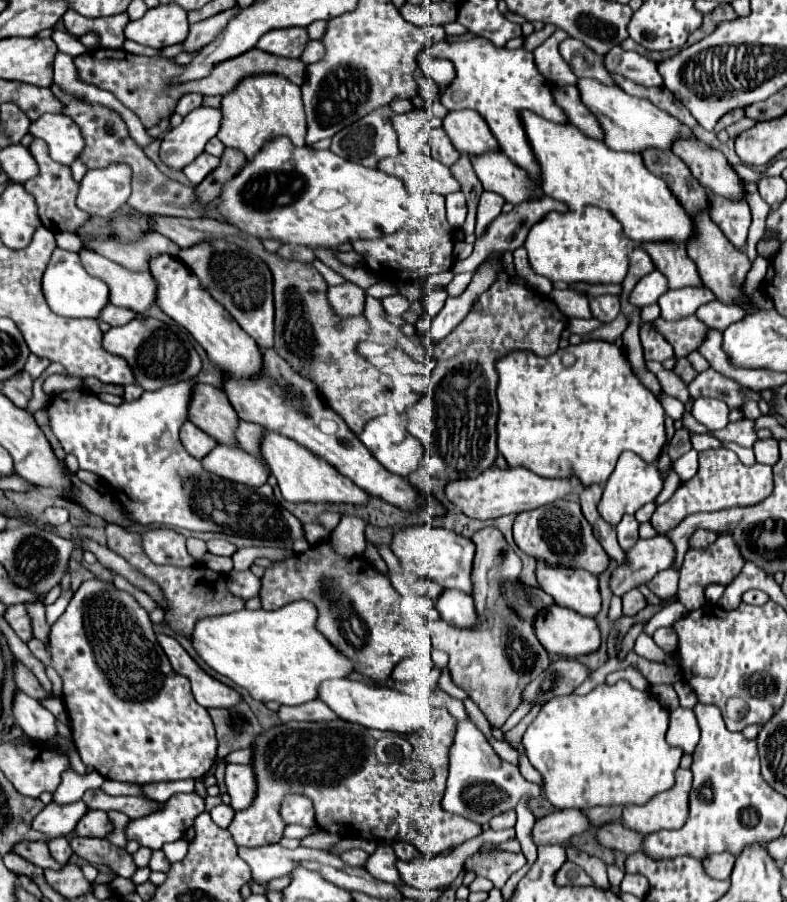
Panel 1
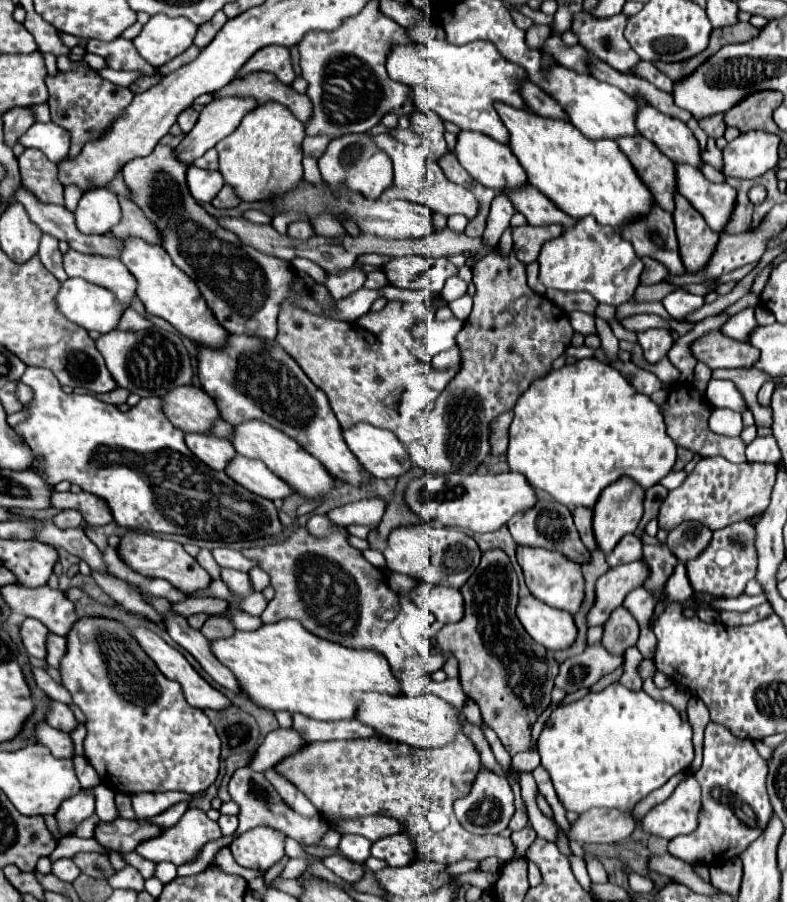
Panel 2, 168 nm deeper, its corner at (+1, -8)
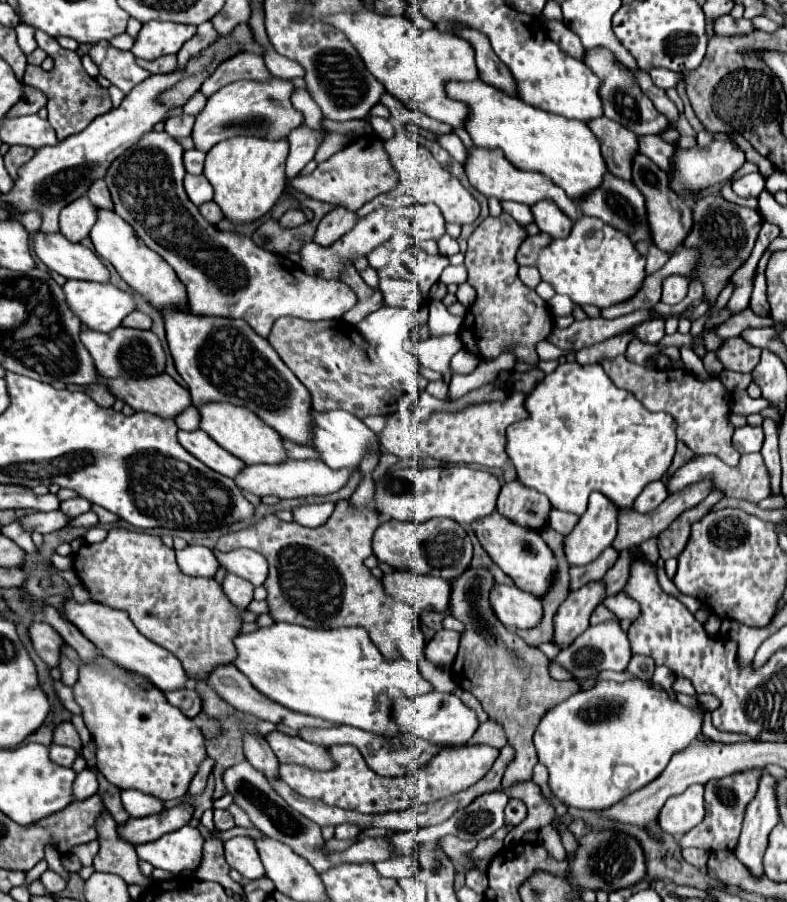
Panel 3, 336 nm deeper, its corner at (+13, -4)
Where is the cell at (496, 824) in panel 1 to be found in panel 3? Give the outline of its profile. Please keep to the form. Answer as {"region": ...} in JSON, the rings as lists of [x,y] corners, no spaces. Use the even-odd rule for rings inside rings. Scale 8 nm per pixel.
{"region":[[[510,799],[506,805],[506,825],[516,827],[526,817],[526,807],[518,799]]]}

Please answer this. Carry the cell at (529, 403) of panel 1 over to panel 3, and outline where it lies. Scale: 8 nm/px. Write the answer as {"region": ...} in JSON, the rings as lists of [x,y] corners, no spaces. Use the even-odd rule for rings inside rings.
{"region":[[[564,363],[564,365],[558,365],[558,369],[550,375],[546,375],[536,387],[534,391],[526,397],[524,401],[524,407],[528,409],[528,419],[520,421],[520,423],[514,423],[508,427],[508,441],[506,441],[506,453],[510,457],[510,461],[514,463],[516,467],[516,473],[518,473],[518,481],[526,487],[532,487],[536,489],[538,493],[544,493],[548,497],[548,501],[552,503],[554,509],[560,509],[560,511],[570,511],[570,513],[576,513],[576,515],[582,515],[586,511],[586,505],[588,505],[588,495],[592,491],[600,491],[604,493],[612,503],[616,503],[618,507],[632,507],[636,497],[640,495],[640,491],[650,483],[650,481],[656,481],[660,479],[666,469],[670,467],[672,463],[672,457],[674,457],[674,451],[676,451],[676,435],[674,435],[674,419],[668,417],[668,413],[652,413],[648,411],[640,401],[636,401],[634,395],[630,395],[628,391],[624,389],[618,389],[610,379],[608,375],[604,373],[604,369],[600,365],[578,365],[578,363]]]}

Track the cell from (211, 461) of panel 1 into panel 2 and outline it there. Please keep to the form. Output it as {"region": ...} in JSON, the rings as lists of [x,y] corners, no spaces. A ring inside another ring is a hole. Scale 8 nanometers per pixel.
{"region":[[[236,455],[236,461],[232,461],[232,465],[228,465],[226,473],[242,487],[246,487],[248,491],[260,495],[260,497],[266,497],[270,501],[276,501],[276,499],[286,499],[290,497],[294,491],[292,487],[276,477],[262,461],[258,459],[246,459],[246,457],[238,457]]]}

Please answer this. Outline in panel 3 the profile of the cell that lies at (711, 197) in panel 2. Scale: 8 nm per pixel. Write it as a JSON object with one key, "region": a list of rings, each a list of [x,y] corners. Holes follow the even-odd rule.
{"region":[[[638,137],[640,141],[640,153],[650,157],[660,169],[666,173],[672,171],[672,159],[674,159],[674,147],[668,145],[662,137]]]}

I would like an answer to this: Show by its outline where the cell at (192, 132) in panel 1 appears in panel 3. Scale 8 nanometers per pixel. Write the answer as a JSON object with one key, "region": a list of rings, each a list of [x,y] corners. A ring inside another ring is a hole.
{"region":[[[270,79],[266,83],[236,81],[222,87],[212,97],[208,97],[206,107],[196,115],[196,123],[192,129],[194,147],[206,153],[218,141],[234,135],[254,135],[266,139],[288,137],[290,129],[302,125],[304,121],[302,113],[296,111],[290,103],[292,89],[292,83],[286,79]]]}

